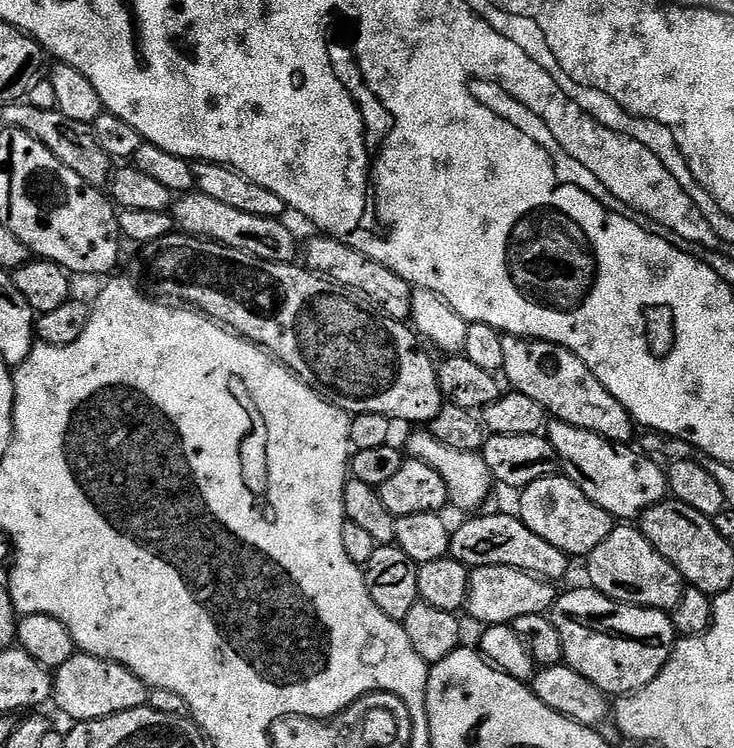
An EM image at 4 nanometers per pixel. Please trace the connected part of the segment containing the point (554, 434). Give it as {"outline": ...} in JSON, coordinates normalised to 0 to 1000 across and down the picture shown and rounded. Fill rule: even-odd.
{"outline":[[[753,560],[745,568],[744,582],[760,607],[767,635],[782,643],[787,655],[793,655],[793,660],[798,660],[798,666],[804,666],[804,671],[809,671],[820,682],[826,682],[828,689],[841,697],[865,697],[877,689],[881,679],[892,674],[901,674],[911,662],[906,627],[903,624],[898,626],[888,616],[892,614],[887,608],[873,607],[871,603],[866,603],[868,606],[860,604],[862,600],[854,594],[837,594],[832,588],[820,586],[804,575],[793,575],[787,570],[777,570],[759,560]]]}

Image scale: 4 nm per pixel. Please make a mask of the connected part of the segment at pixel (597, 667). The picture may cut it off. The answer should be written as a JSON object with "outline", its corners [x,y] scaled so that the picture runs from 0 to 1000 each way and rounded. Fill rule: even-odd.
{"outline":[[[805,783],[794,785],[764,790],[749,814],[760,850],[766,853],[768,886],[787,896],[793,906],[809,912],[830,932],[858,930],[891,912],[902,890],[907,890],[924,854],[916,825],[898,813],[845,807]]]}

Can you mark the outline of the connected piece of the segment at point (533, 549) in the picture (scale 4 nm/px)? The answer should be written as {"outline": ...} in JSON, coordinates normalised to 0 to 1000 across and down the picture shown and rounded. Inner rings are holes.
{"outline":[[[639,689],[627,702],[616,706],[616,723],[610,731],[614,747],[629,751],[640,762],[657,757],[695,757],[748,778],[759,778],[772,767],[777,753],[774,739],[760,735],[760,730],[749,730],[744,719],[733,719],[733,714],[728,714],[728,709],[722,709],[707,689],[654,689]]]}

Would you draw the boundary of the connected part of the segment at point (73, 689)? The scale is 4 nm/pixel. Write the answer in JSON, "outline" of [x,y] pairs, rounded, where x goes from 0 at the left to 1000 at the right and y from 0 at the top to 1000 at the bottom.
{"outline":[[[105,874],[95,880],[95,885],[84,885],[84,890],[75,894],[71,936],[98,965],[138,963],[162,952],[198,945],[204,936],[204,921],[172,890],[132,877]]]}

